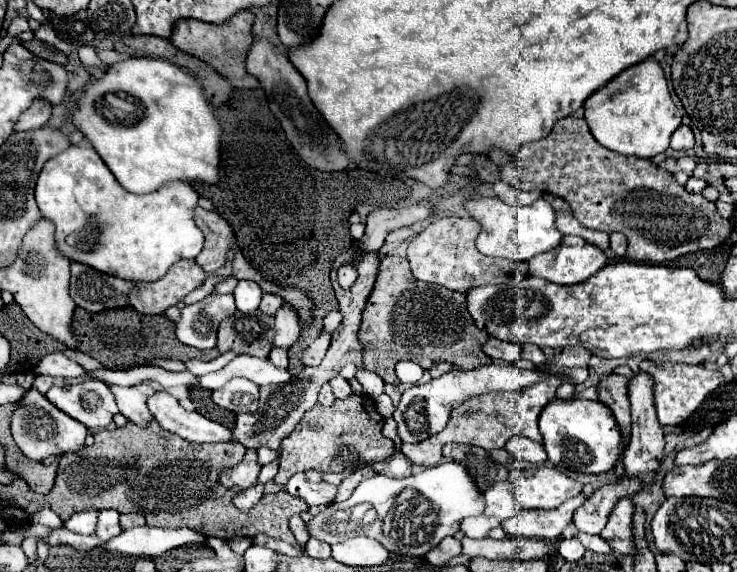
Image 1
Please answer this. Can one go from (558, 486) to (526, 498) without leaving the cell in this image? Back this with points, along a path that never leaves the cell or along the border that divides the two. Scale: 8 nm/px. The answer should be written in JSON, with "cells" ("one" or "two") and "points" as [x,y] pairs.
{"cells":"one","points":[[557,482]]}

